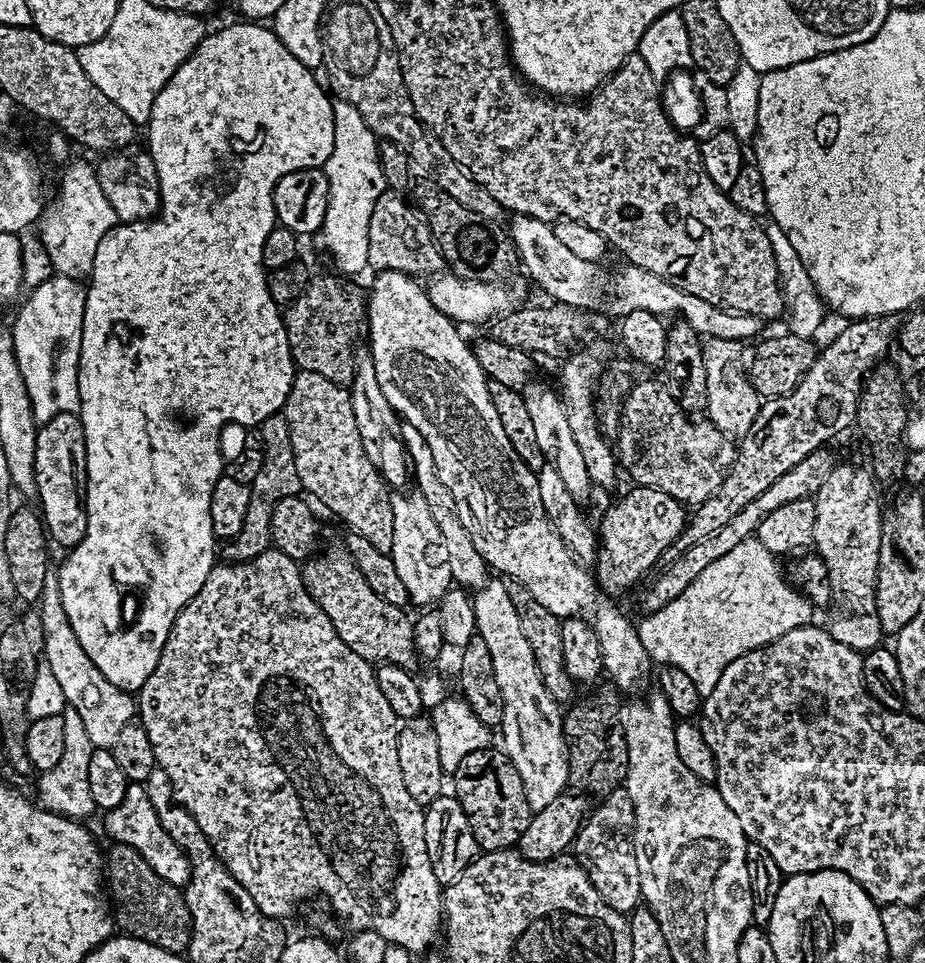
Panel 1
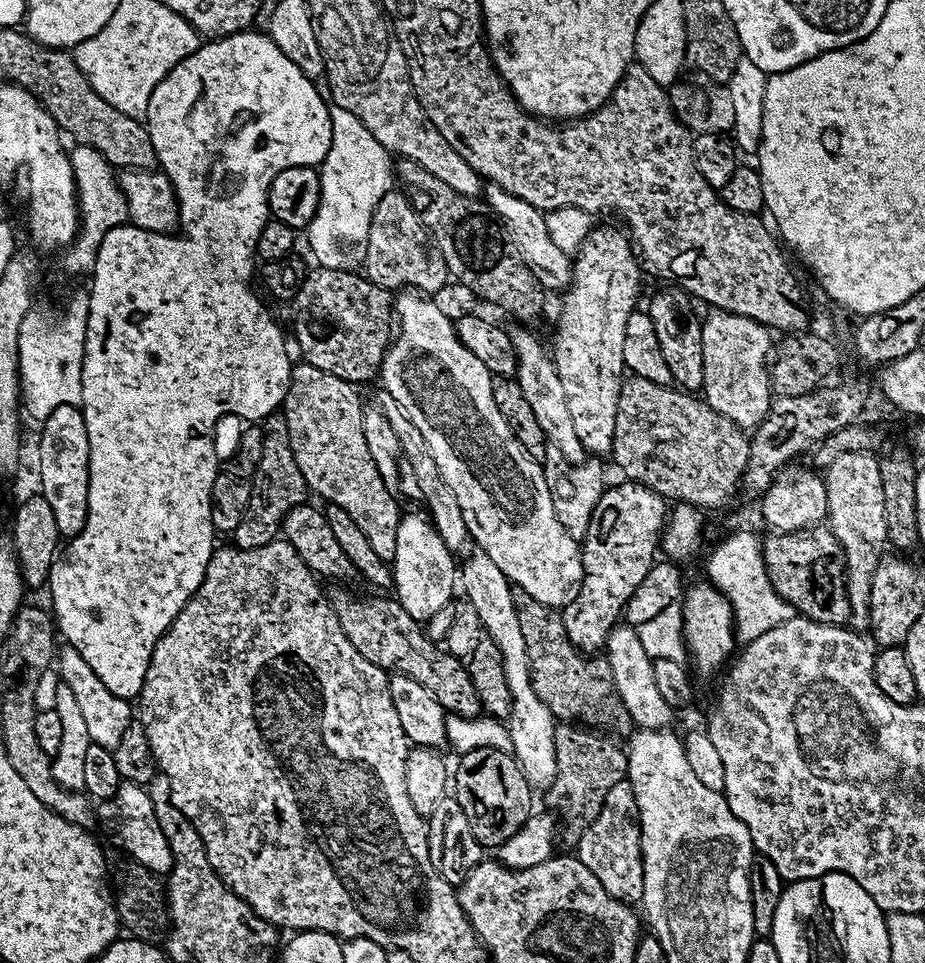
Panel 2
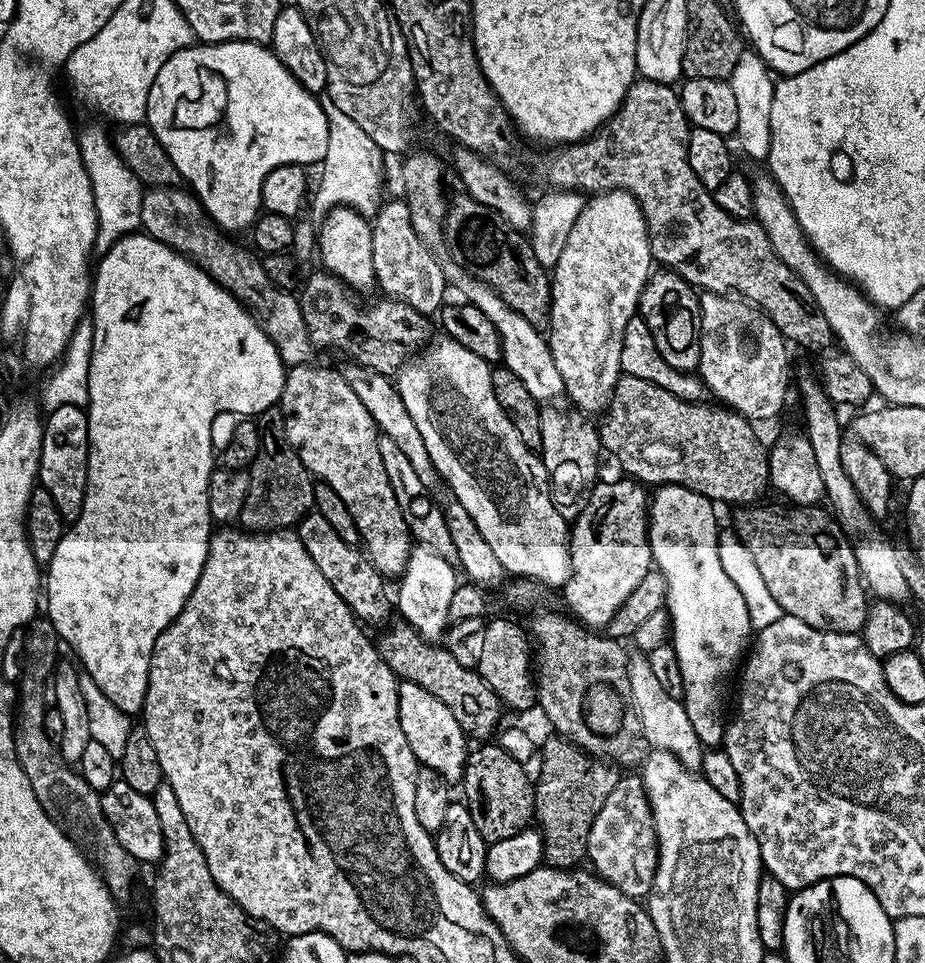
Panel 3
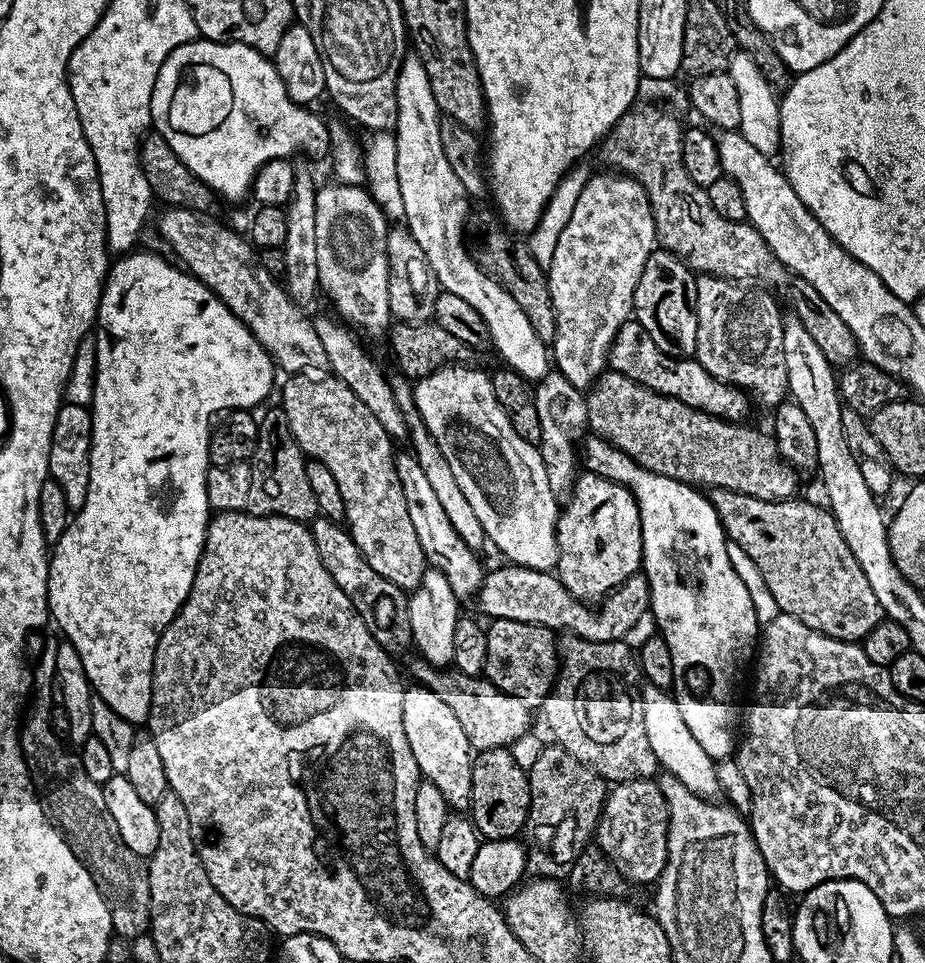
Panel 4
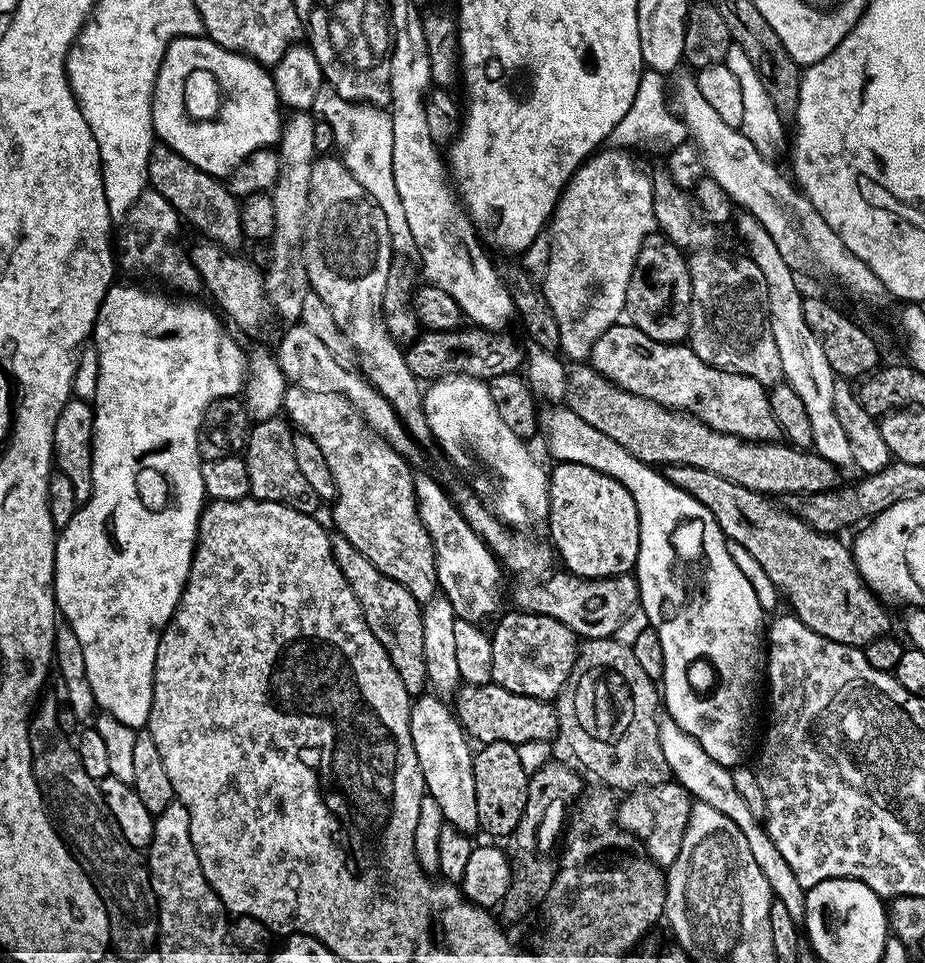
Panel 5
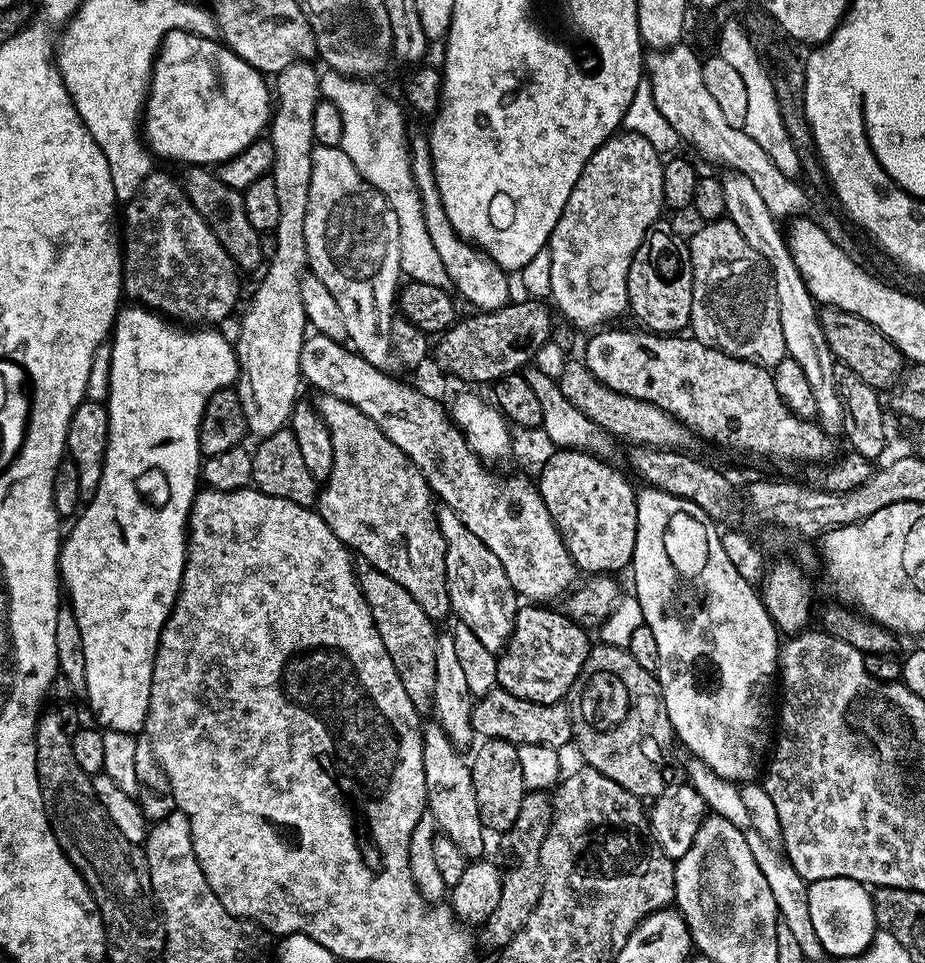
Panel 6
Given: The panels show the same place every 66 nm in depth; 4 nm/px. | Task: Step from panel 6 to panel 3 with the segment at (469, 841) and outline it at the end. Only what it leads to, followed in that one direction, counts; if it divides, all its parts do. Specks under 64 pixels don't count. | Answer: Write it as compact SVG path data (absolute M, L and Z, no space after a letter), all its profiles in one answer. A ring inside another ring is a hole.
M409 680L403 681L398 687L398 714L402 722L402 734L406 734L406 742L410 742L410 750L414 750L417 761L423 767L434 770L443 780L460 782L464 779L464 761L470 751L469 741L458 726L458 718L430 694L430 690L422 690Z

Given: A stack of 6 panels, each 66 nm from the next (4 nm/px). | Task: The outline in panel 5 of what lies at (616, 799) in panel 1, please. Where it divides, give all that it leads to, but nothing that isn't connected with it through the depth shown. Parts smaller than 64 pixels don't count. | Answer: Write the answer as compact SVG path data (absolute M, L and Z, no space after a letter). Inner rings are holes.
M665 782L641 788L625 796L628 797L621 799L618 804L618 823L621 829L639 841L643 851L655 864L672 864L681 849L688 815L691 812L688 792L680 784Z

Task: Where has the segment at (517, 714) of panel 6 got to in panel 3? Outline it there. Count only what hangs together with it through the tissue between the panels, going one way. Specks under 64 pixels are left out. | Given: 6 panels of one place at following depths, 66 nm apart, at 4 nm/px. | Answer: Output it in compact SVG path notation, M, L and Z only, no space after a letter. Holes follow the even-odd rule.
M397 622L393 628L387 628L383 629L385 632L378 639L378 647L380 657L397 678L414 682L422 686L422 690L430 690L430 694L434 694L434 698L438 698L438 702L442 702L442 706L446 706L446 710L450 710L450 714L458 718L458 726L462 726L462 730L469 737L488 738L492 731L497 731L496 723L499 722L500 715L506 712L505 705L501 704L498 694L490 690L490 686L475 668L462 666L462 662L456 661L447 647L424 640L418 630L408 624Z

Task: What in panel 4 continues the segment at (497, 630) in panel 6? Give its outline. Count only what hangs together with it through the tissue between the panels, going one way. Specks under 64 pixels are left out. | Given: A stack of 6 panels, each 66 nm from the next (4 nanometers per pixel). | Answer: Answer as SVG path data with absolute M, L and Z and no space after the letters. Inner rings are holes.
M405 450L402 453L399 451L395 457L396 473L403 488L403 496L406 498L410 522L417 531L425 561L447 578L457 600L464 602L468 597L470 599L475 597L486 575L485 568L482 568L477 558L479 555L475 549L466 546L466 542L462 541L458 532L454 530L454 526L451 526L446 510L439 504L439 499L435 496L435 491L431 489L426 474L418 466L415 455Z

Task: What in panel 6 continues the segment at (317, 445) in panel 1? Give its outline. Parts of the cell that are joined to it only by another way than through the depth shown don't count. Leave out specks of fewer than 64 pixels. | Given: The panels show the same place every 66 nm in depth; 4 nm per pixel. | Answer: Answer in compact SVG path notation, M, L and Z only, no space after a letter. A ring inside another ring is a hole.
M321 395L320 401L314 404L317 412L328 427L334 446L334 466L326 483L318 492L318 511L320 517L334 530L334 534L353 553L365 556L371 567L377 568L382 574L394 578L398 586L402 586L426 610L433 622L440 622L450 612L450 598L446 590L446 568L444 555L446 545L437 524L437 509L432 508L434 493L427 480L412 465L412 460L362 410L350 406L350 402L342 402L342 398Z

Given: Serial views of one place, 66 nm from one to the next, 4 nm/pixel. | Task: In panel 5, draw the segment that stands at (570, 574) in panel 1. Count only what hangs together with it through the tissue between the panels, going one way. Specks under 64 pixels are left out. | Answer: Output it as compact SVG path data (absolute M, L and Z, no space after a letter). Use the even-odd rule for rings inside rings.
M469 376L433 379L424 392L424 413L433 439L440 440L441 448L456 463L457 470L468 475L471 491L487 502L505 525L524 530L527 524L547 517L549 473L543 472L539 462L528 453L529 445L502 422L485 381ZM664 718L659 721L658 742L662 750L662 758L666 758L671 779L684 787L693 801L714 806L718 814L726 814L726 818L730 818L730 822L734 822L734 826L742 830L750 846L750 854L754 854L754 862L758 862L762 874L770 882L773 897L780 900L782 906L786 906L786 910L790 910L790 918L794 918L797 922L803 921L806 889L798 882L798 878L794 878L794 872L790 870L790 866L786 866L782 854L778 854L778 848L768 837L765 825L752 813L750 806L746 806L746 802L738 794L731 771L714 762L714 758L710 758L710 754L706 754L706 750L702 750L702 746L698 746L698 742L694 742L694 738L690 738L690 734L686 734L686 730L682 730L678 722L673 720Z

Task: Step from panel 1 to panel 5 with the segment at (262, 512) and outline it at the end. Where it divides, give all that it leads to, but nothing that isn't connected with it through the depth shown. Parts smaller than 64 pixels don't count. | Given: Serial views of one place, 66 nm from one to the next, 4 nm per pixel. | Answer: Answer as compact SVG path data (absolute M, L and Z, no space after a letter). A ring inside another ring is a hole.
M275 416L270 420L259 421L248 435L246 459L250 470L250 496L253 500L278 502L299 512L315 513L322 501L306 483L306 477L298 466L294 454L294 428L287 419Z

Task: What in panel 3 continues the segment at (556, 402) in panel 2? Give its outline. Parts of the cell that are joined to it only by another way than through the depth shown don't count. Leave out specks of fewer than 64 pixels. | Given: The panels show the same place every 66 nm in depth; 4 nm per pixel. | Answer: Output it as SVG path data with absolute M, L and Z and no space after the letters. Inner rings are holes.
M451 262L444 264L444 278L451 287L453 284L454 287L460 288L461 294L464 295L461 297L467 303L478 306L478 310L482 310L482 314L486 314L486 318L490 318L490 322L494 322L500 335L503 367L518 374L519 380L525 384L526 390L530 390L530 394L537 402L559 401L556 399L564 396L562 374L558 374L558 366L554 366L550 346L540 331L535 329L530 322L526 322L526 318L522 318L514 309L511 309L494 289L469 276L456 264Z

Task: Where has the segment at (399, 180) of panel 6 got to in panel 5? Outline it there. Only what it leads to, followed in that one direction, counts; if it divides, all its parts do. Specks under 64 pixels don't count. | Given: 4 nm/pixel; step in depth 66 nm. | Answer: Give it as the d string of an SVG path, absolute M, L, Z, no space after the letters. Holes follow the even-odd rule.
M327 86L318 90L314 108L319 119L328 123L333 131L338 159L346 166L346 170L350 170L350 174L354 174L354 178L358 178L358 186L362 186L362 190L366 190L366 194L370 194L370 198L374 198L374 202L382 206L382 214L386 214L386 224L390 226L393 249L411 249L414 244L412 231L406 222L406 206L404 199L398 194L394 178L394 126L391 111L375 104L365 104L340 96Z

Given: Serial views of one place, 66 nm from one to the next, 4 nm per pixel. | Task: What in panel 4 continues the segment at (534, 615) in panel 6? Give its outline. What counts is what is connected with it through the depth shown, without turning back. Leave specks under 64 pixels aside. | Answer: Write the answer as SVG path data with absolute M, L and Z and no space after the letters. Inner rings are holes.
M493 619L486 628L486 662L483 675L498 690L529 702L543 701L552 690L558 671L558 636L555 631L530 622Z

